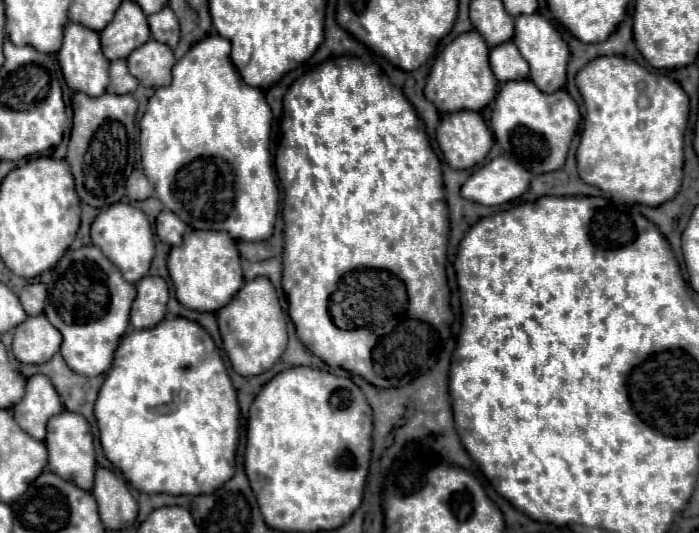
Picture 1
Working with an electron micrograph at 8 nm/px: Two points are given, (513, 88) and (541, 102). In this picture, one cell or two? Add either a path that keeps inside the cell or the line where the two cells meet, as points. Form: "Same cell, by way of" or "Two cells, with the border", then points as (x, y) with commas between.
Same cell, by way of (535, 97)

